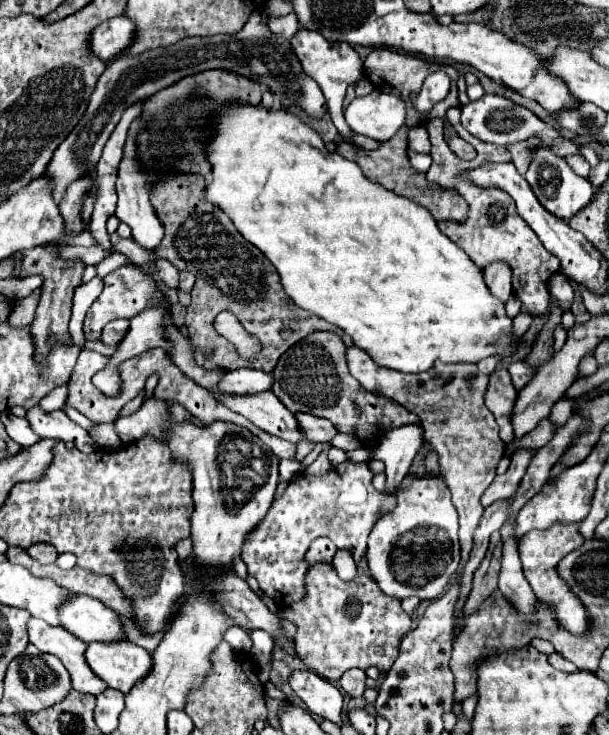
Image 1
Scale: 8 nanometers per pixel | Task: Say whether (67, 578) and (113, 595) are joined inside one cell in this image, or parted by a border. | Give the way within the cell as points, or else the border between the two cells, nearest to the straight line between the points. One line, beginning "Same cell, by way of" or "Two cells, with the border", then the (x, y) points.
Same cell, by way of (90, 589)

